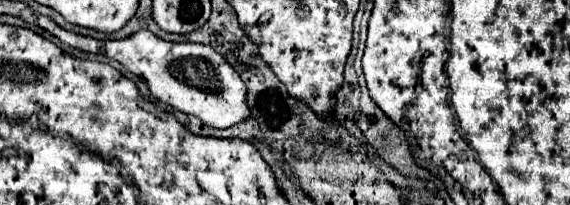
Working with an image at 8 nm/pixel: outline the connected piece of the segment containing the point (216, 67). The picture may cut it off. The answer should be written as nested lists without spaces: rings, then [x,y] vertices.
[[[58,26],[56,36],[60,42],[72,48],[78,48],[82,52],[104,54],[120,62],[126,70],[140,76],[142,80],[150,80],[150,92],[160,102],[200,118],[206,126],[224,130],[236,126],[238,122],[244,122],[250,116],[246,104],[246,86],[240,80],[238,72],[216,50],[212,50],[206,44],[192,44],[192,42],[174,44],[154,36],[148,30],[140,30],[124,40],[94,40],[74,32],[66,32]]]

